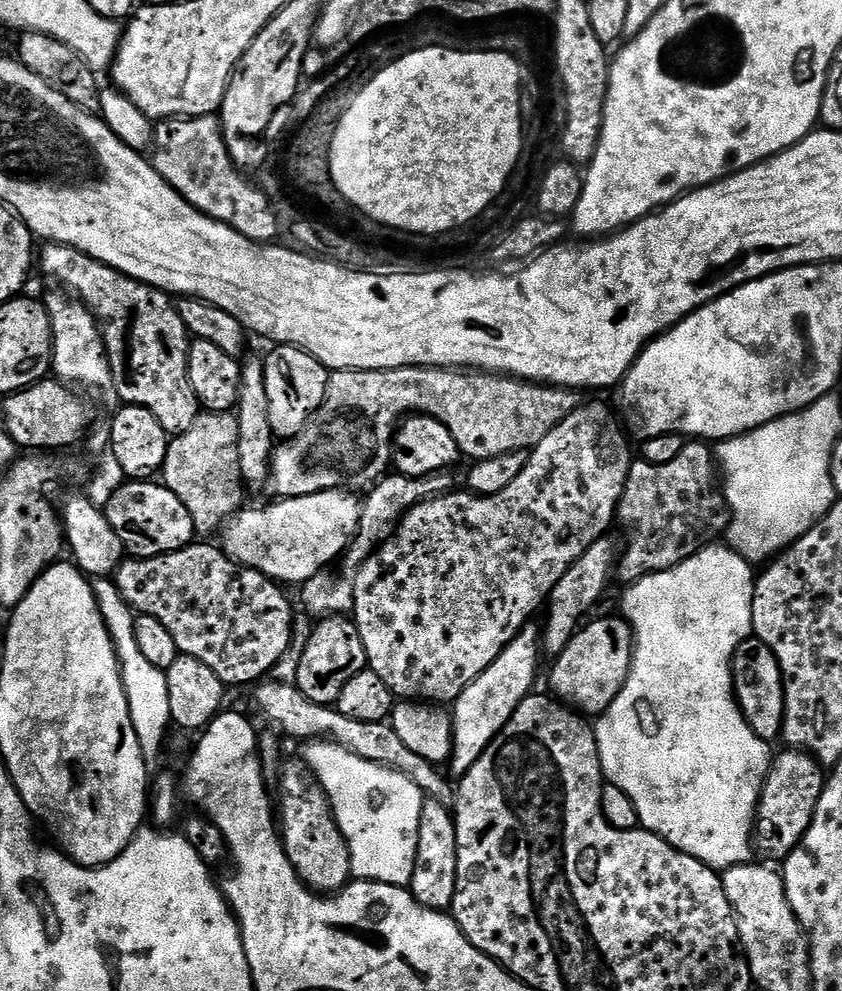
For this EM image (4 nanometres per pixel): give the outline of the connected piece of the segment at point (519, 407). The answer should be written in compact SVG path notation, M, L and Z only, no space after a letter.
M391 368L390 370L370 370L369 372L358 372L349 370L347 372L333 371L328 377L328 389L326 390L326 398L322 402L322 406L313 414L306 422L306 426L301 428L295 436L289 436L283 442L277 443L272 454L272 474L270 477L271 487L276 487L276 496L287 498L290 496L305 496L306 494L318 494L319 492L329 492L335 488L341 490L360 490L356 488L367 489L376 483L389 471L392 464L392 442L396 434L398 425L409 414L419 414L421 416L429 416L438 422L442 422L442 426L446 426L446 430L450 430L450 434L454 434L454 442L459 446L461 453L465 457L469 456L469 461L485 460L486 458L498 458L498 454L510 454L511 452L522 452L531 450L538 446L538 442L542 442L542 438L546 438L550 434L550 430L554 430L556 426L570 413L578 407L581 407L582 400L579 400L577 393L571 388L558 388L546 384L533 384L527 380L518 380L511 376L503 374L485 374L479 370L453 370L450 368Z

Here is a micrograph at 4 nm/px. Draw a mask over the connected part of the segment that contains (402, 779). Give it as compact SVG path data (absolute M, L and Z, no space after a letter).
M313 739L302 759L318 778L322 790L328 795L332 817L338 822L348 843L352 859L352 875L356 880L373 880L379 884L393 884L399 888L411 885L414 862L418 854L418 822L426 796L410 777L394 767L385 767L374 761L364 760L340 744L327 739Z

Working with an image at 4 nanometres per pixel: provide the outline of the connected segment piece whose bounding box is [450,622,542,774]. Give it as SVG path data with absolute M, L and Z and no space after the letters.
M529 622L525 628L498 654L494 663L481 676L474 678L466 690L451 705L452 715L452 755L450 765L456 774L463 774L474 766L476 758L483 754L486 746L510 722L514 710L533 691L536 671L542 657L542 632L535 623Z

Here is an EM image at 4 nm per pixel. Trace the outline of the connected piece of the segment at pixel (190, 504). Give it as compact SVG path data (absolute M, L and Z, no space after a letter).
M201 411L200 416L194 418L194 426L190 426L190 430L171 437L162 469L162 483L178 497L186 510L190 510L197 537L208 538L211 532L219 533L246 504L246 485L240 479L235 411Z

